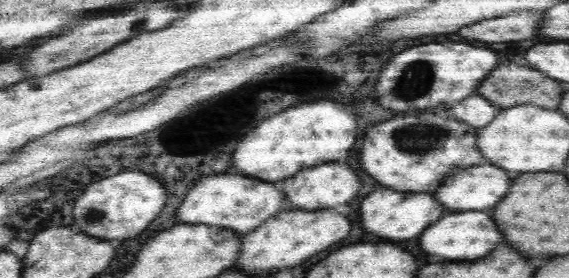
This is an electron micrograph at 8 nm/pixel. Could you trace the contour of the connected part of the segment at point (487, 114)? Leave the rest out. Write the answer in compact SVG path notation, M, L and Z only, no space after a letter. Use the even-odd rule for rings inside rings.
M480 94L468 96L461 102L446 106L446 109L450 117L479 129L492 122L494 116L502 112L502 107L495 107Z

